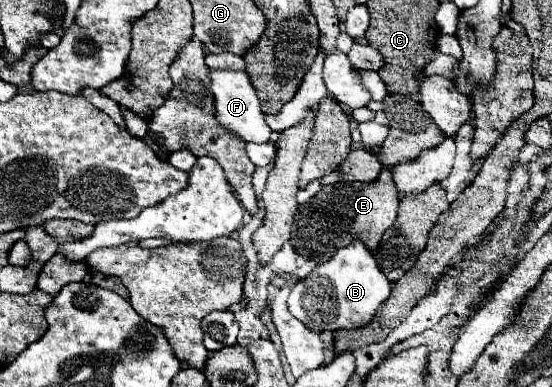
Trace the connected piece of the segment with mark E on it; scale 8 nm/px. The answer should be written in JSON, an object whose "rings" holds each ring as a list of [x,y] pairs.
{"rings":[[[384,167],[380,177],[372,183],[336,183],[324,185],[320,193],[316,193],[308,203],[300,205],[292,223],[292,239],[294,249],[318,263],[326,263],[334,255],[334,251],[350,245],[354,239],[362,241],[368,249],[374,249],[384,231],[392,227],[398,211],[398,191],[392,181],[392,173]]]}

